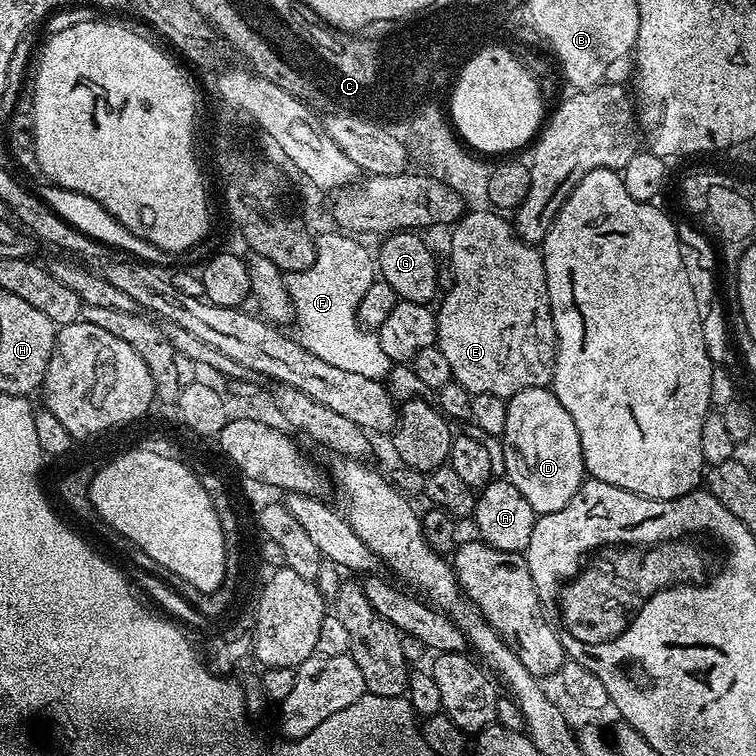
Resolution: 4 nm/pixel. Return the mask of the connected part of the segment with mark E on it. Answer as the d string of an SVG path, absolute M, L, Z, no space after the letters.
M472 210L456 221L452 232L452 285L448 293L439 301L440 312L435 313L436 317L436 344L446 354L446 362L450 362L452 380L462 385L471 394L494 394L507 398L518 390L527 388L543 388L551 385L552 371L556 361L556 331L554 330L554 318L552 307L548 297L546 286L546 274L544 273L544 257L533 245L527 244L525 240L516 235L516 229L511 223L503 220L501 213L496 210Z

